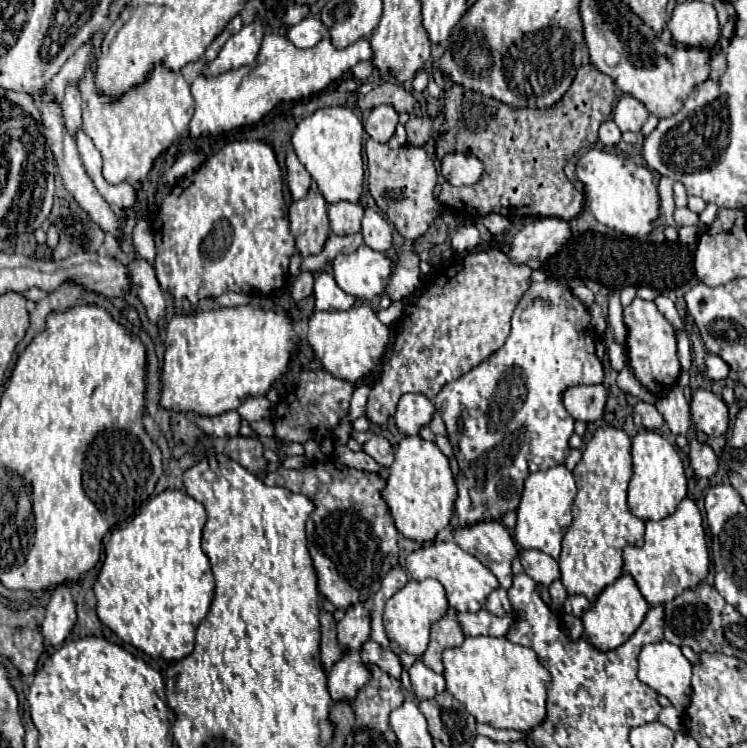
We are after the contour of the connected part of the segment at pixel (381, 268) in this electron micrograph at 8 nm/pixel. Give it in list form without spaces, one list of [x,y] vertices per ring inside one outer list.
[[[366,245],[350,255],[336,255],[332,259],[332,277],[336,285],[360,301],[378,297],[386,289],[390,273],[392,261]]]

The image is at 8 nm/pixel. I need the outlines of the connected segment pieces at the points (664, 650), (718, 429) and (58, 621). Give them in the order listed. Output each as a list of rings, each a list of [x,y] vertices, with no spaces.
[[[668,641],[642,647],[638,657],[638,679],[658,695],[670,699],[678,711],[690,705],[690,677],[692,667],[680,647]]]
[[[698,389],[690,401],[690,417],[696,431],[720,437],[728,431],[728,405],[708,389]]]
[[[60,585],[50,593],[50,603],[46,607],[46,615],[40,625],[44,645],[58,647],[70,635],[74,621],[76,609],[70,595],[70,585]]]

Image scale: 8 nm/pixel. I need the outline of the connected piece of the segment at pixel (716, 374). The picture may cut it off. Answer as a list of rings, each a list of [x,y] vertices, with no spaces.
[[[708,353],[704,357],[704,367],[706,367],[706,377],[710,377],[712,381],[726,379],[728,371],[730,371],[730,367],[718,355],[712,355],[712,353]]]

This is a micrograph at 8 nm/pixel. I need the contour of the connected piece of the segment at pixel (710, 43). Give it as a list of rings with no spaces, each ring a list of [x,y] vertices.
[[[702,1],[678,3],[666,27],[676,43],[688,47],[712,49],[720,35],[716,9]]]

